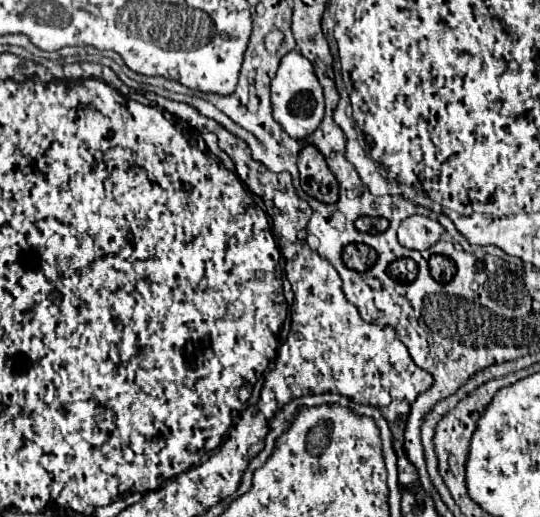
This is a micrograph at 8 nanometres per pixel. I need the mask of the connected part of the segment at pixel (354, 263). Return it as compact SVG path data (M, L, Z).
M349 244L343 250L343 262L355 272L367 272L377 262L377 252L367 244Z

